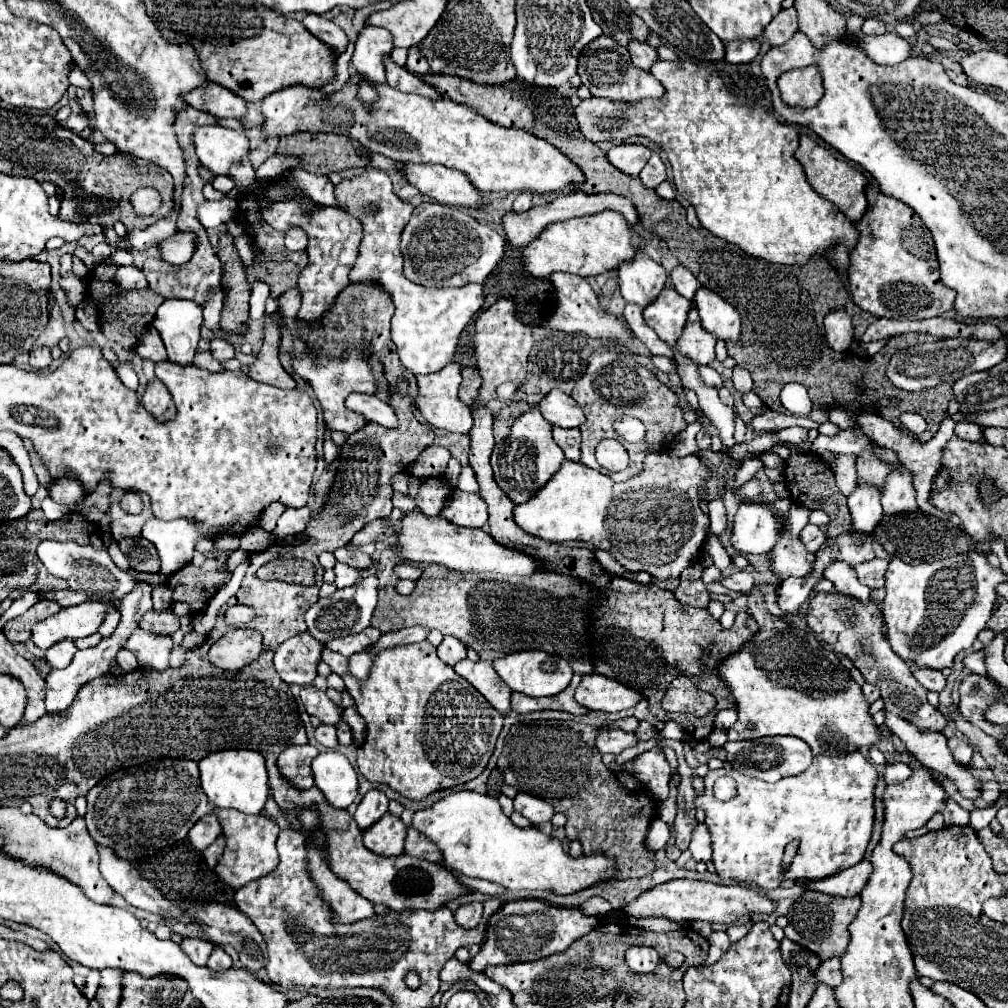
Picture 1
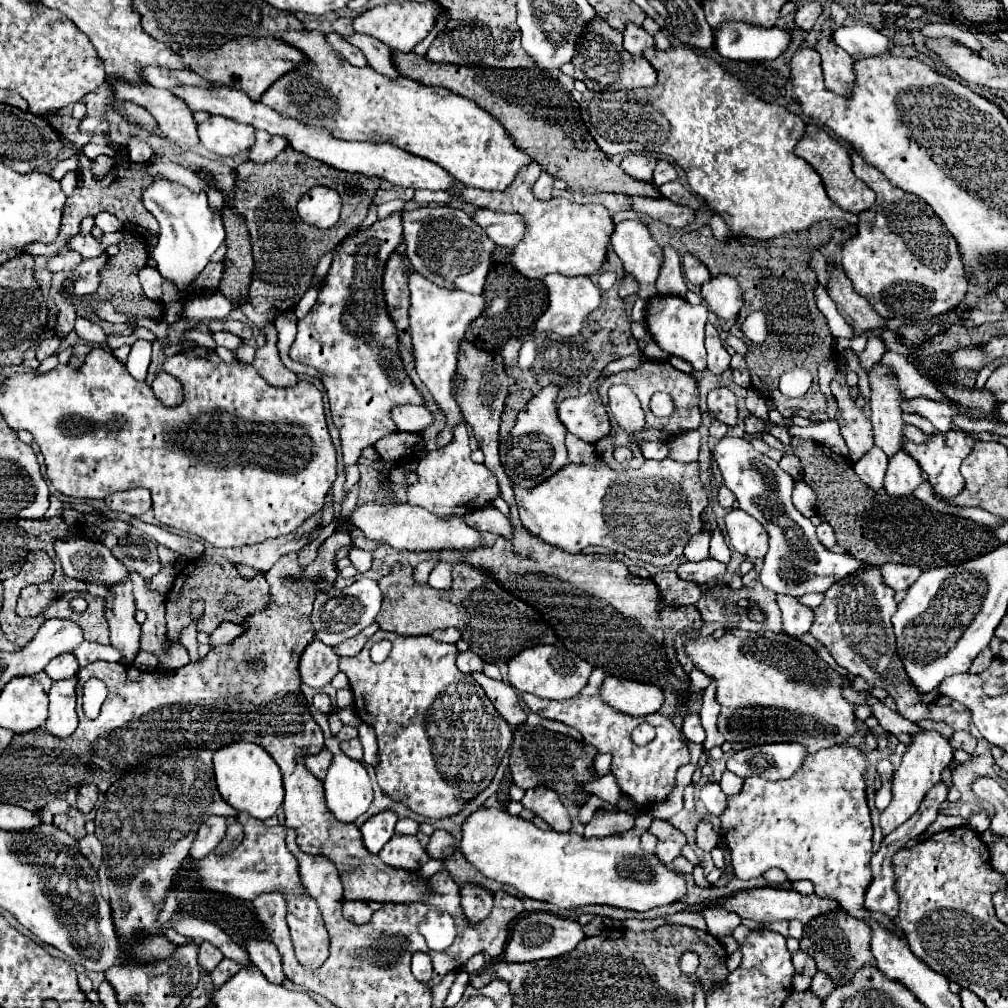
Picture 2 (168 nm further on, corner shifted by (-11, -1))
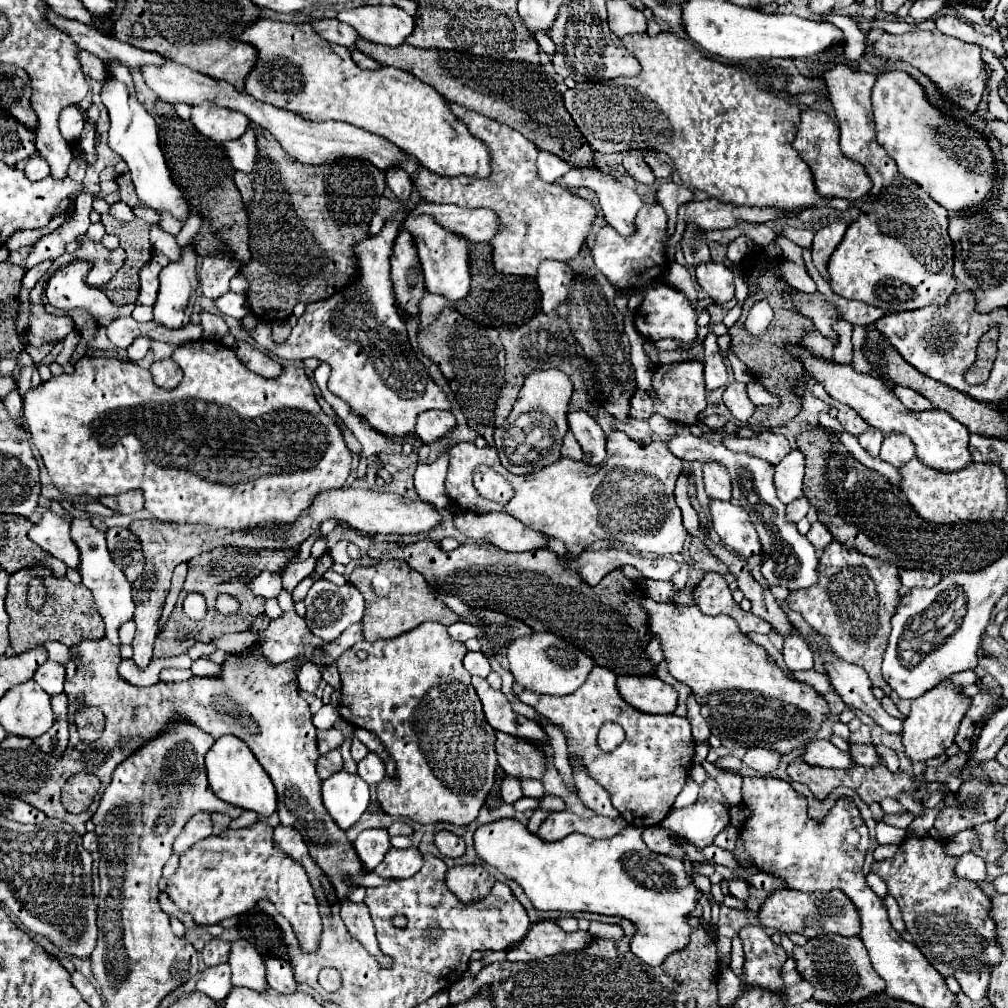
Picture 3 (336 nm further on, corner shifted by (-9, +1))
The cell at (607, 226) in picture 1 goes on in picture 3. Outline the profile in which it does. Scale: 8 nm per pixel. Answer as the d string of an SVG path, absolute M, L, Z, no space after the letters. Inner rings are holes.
M448 105L452 113L468 127L468 131L486 143L494 175L490 175L490 179L444 177L418 165L418 171L412 175L412 183L416 185L418 195L432 203L456 203L468 209L488 207L496 211L500 227L494 239L490 239L490 245L494 269L498 273L534 277L540 261L544 259L570 261L586 241L586 235L596 217L592 203L580 199L556 183L542 183L536 171L538 149L522 133L470 109L464 109L462 105Z

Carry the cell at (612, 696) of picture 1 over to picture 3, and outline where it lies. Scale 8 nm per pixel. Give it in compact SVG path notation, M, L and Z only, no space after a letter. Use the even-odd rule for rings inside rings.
M622 675L618 677L618 691L626 703L642 713L668 715L678 707L676 689L660 681L656 675Z

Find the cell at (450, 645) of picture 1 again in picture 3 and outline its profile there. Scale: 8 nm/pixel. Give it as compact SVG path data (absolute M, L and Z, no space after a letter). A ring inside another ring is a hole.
M468 653L464 657L464 667L470 675L476 675L476 677L488 677L492 671L488 659L482 653Z

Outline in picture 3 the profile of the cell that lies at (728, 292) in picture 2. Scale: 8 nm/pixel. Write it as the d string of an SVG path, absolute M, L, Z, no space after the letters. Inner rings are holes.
M698 263L696 265L696 279L704 293L712 297L718 305L724 305L734 297L734 283L732 271L724 263Z

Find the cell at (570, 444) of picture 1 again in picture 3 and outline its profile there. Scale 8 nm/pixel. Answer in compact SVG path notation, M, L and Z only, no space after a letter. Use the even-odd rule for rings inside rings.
M568 431L566 437L564 437L564 443L562 443L562 451L560 451L560 453L562 453L562 457L570 457L570 459L574 459L574 461L582 461L582 457L584 457L578 441L574 439L574 435L572 435L570 431Z

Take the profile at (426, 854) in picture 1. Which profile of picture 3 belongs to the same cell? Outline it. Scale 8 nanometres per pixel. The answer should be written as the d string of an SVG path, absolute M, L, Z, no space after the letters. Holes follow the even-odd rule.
M438 831L434 837L434 843L440 849L440 853L446 857L462 857L466 851L464 839L450 833L450 831Z

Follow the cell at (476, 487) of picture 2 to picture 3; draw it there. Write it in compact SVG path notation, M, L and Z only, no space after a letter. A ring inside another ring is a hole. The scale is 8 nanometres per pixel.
M614 431L608 437L606 465L590 467L582 461L562 457L530 475L512 475L504 469L496 449L478 449L474 443L458 443L450 449L446 493L462 509L472 513L506 511L526 527L564 541L570 553L582 553L584 547L598 539L616 539L634 545L642 553L672 555L682 551L686 539L682 513L674 501L674 483L682 469L684 463L674 457L664 443L654 441L648 447L640 447L622 431ZM480 463L496 469L512 483L516 495L506 507L476 493L472 473Z

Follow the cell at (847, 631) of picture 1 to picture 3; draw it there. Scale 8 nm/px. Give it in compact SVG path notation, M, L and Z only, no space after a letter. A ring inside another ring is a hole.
M832 541L822 551L818 565L818 583L808 589L790 591L786 599L788 609L798 611L812 629L826 637L826 641L832 645L832 651L840 659L864 667L872 685L880 687L886 695L890 695L892 689L882 679L880 665L888 645L890 619L900 599L898 571L900 569L896 565L862 555L856 549L848 549L842 543Z

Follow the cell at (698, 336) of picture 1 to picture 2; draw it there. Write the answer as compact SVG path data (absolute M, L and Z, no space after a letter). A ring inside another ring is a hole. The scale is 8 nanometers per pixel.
M712 323L706 325L706 351L708 351L708 369L714 375L720 375L730 367L730 355L724 349L718 329Z

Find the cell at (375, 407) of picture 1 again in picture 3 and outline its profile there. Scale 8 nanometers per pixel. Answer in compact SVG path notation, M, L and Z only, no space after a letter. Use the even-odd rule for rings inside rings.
M424 411L418 415L416 435L424 443L434 443L456 429L456 417L450 411Z

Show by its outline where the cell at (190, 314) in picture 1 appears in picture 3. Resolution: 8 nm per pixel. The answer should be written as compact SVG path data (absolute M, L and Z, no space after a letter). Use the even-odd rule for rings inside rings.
M226 293L218 299L214 299L214 303L218 305L218 309L224 313L224 315L230 315L234 319L242 319L250 313L250 307L246 303L246 297L244 295L238 295L238 293Z

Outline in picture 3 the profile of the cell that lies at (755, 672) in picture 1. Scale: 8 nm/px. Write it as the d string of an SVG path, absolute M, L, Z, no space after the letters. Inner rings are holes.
M650 597L642 599L642 609L650 621L650 637L660 641L668 673L692 689L712 735L716 735L724 747L770 747L772 751L780 751L784 755L812 741L812 733L816 733L818 725L826 721L828 703L810 685L788 679L788 675L766 655L762 647L740 633L738 625L728 615L710 617L700 613L696 605L682 607L676 603L656 603Z

